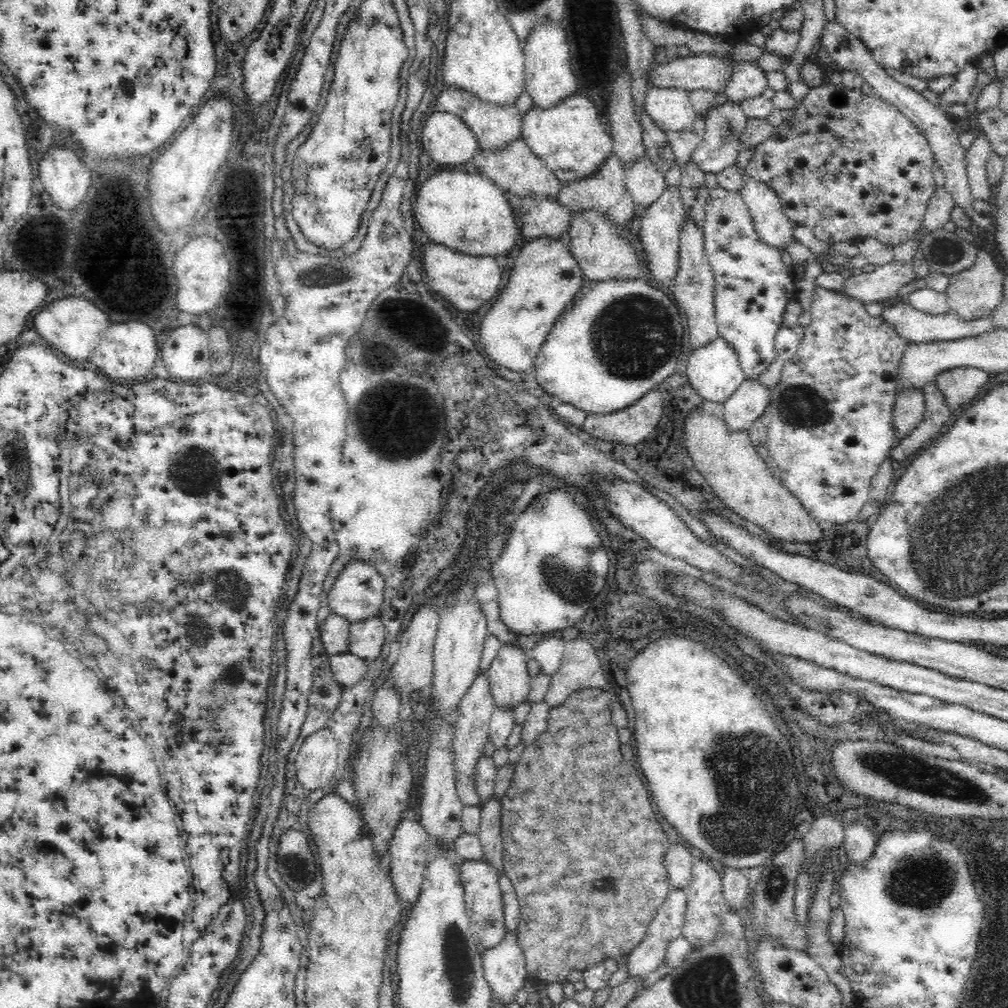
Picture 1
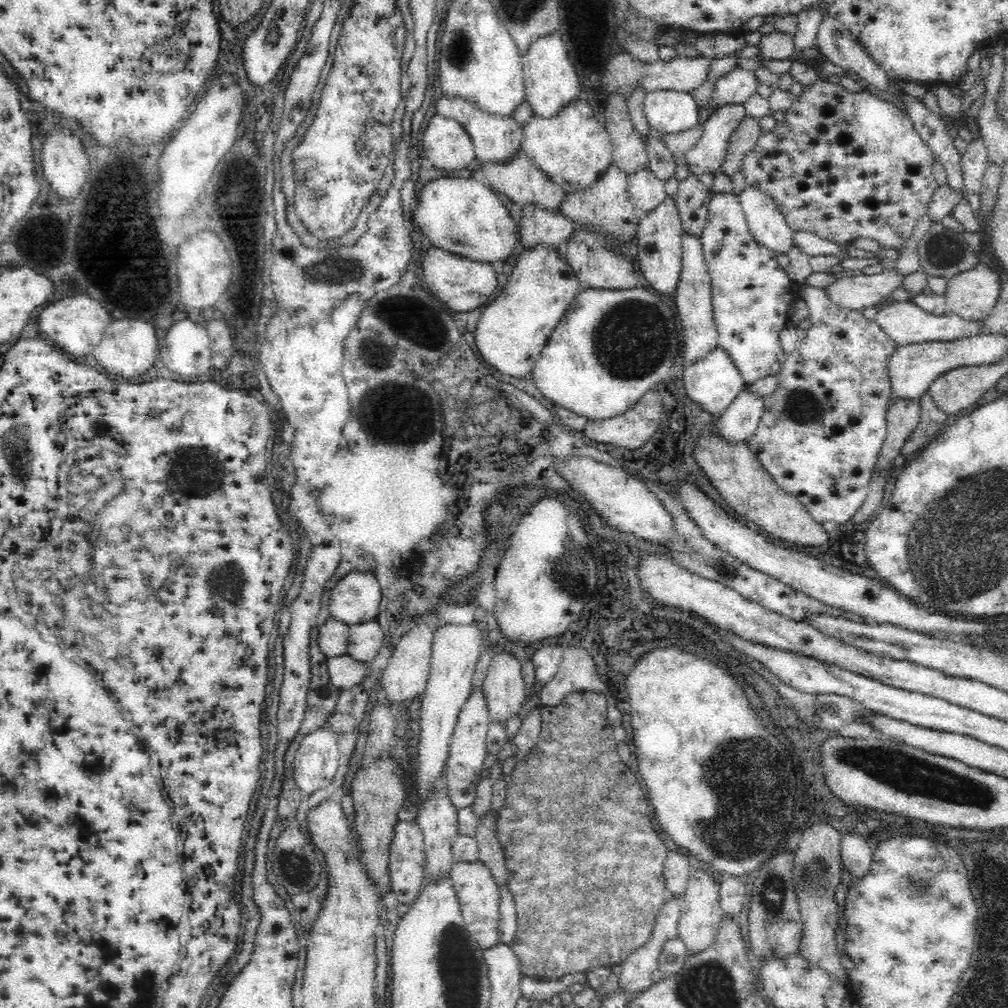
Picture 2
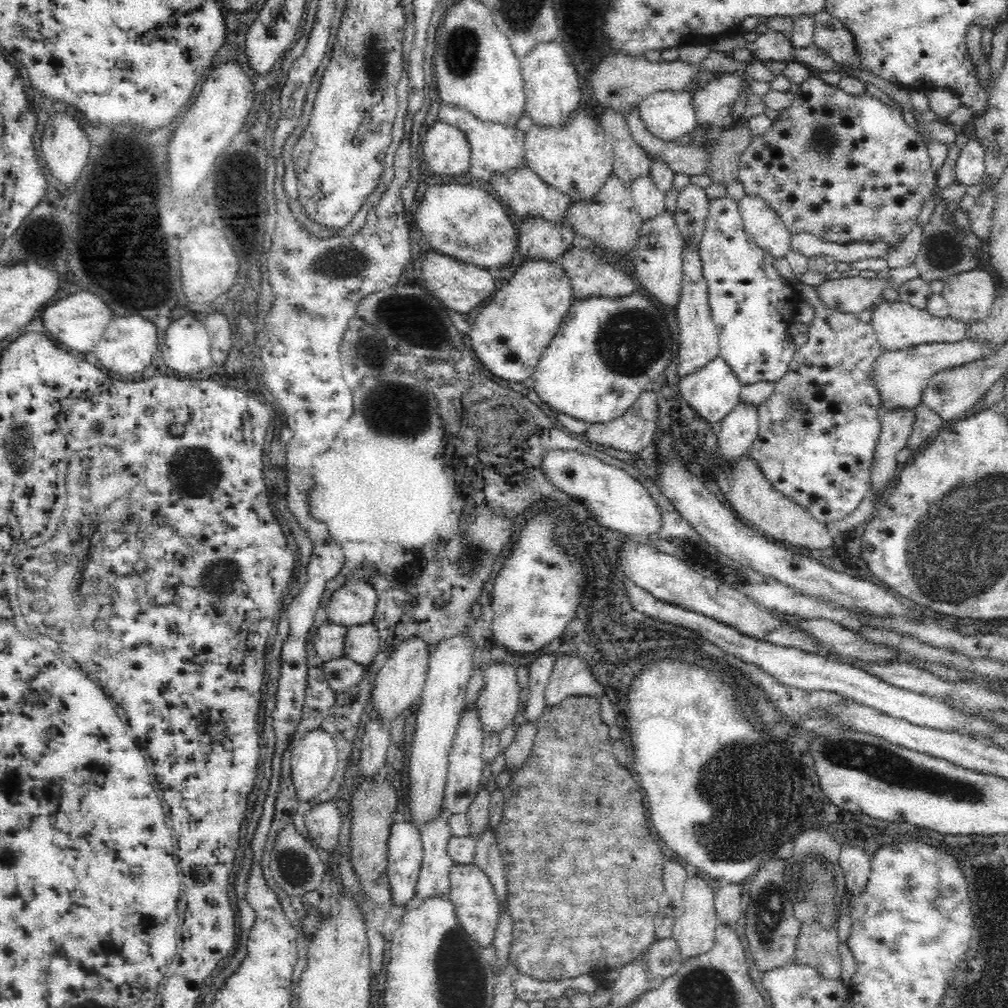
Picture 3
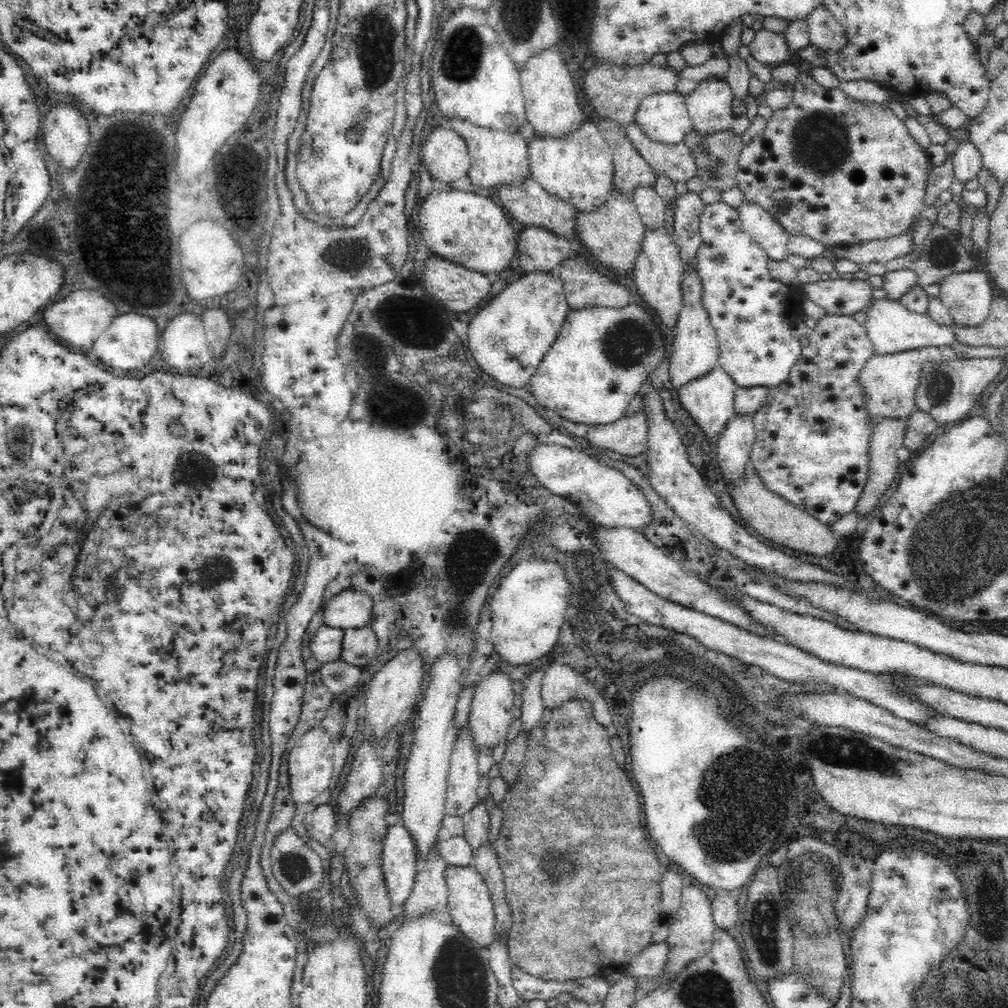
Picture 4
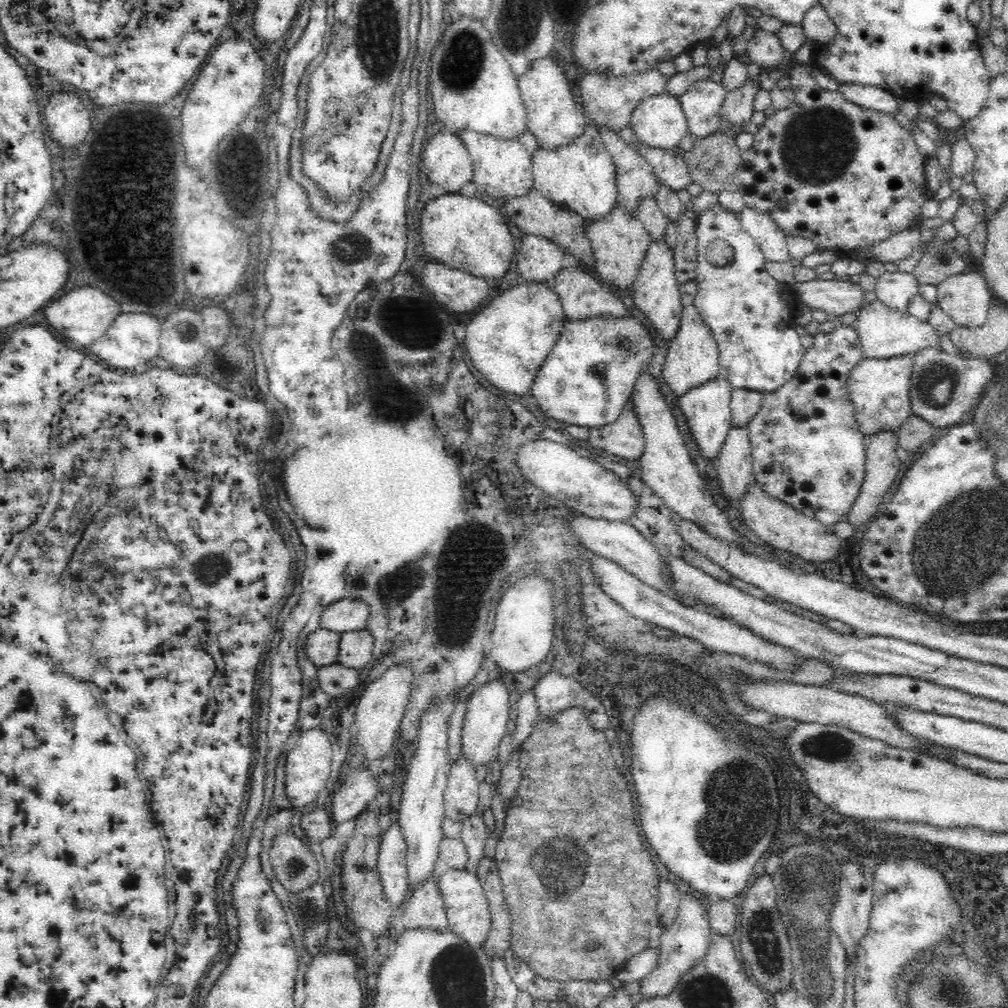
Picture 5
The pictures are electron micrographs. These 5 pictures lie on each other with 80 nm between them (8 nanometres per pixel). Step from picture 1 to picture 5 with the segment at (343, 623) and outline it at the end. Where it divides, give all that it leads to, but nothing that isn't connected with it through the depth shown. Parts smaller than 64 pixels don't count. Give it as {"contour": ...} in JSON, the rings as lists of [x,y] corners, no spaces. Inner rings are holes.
{"contour":[[[317,628],[308,635],[305,642],[305,652],[318,668],[337,662],[339,657],[340,632]]]}

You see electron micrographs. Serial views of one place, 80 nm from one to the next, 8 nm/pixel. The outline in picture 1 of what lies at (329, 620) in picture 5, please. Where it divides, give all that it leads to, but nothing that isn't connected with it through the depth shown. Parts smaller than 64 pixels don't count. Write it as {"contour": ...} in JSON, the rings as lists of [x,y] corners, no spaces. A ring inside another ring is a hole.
{"contour":[[[356,558],[356,560],[350,560],[350,562],[347,566],[344,566],[343,570],[340,570],[339,576],[336,577],[330,592],[328,592],[328,602],[332,613],[339,614],[340,617],[344,617],[345,620],[353,623],[378,615],[383,605],[385,582],[372,564],[368,566],[368,560],[360,562]]]}

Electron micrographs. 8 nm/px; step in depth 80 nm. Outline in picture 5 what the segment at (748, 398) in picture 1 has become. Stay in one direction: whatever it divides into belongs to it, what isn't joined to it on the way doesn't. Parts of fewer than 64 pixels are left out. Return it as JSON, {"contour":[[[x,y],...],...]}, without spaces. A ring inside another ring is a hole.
{"contour":[[[733,424],[724,441],[719,460],[716,462],[718,480],[725,496],[732,502],[738,502],[738,498],[746,494],[748,484],[755,480],[747,426],[736,427]]]}

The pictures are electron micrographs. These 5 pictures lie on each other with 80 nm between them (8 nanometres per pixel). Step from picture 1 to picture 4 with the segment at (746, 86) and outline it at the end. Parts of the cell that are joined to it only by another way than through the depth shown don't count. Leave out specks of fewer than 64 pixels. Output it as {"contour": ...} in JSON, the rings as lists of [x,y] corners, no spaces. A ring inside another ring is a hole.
{"contour":[[[708,78],[685,95],[685,105],[689,111],[693,129],[700,134],[731,130],[742,135],[749,125],[746,113],[734,116],[731,104],[735,99],[731,86],[722,78]]]}

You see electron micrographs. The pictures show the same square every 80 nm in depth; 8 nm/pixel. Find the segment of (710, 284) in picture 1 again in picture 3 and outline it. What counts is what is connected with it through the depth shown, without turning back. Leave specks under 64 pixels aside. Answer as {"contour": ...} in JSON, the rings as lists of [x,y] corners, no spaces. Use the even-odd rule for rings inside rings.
{"contour":[[[685,242],[683,246],[683,275],[680,300],[676,304],[676,318],[679,322],[680,342],[678,342],[677,372],[684,379],[696,370],[707,366],[719,354],[719,332],[711,315],[708,300],[708,283],[703,275],[699,245]]]}

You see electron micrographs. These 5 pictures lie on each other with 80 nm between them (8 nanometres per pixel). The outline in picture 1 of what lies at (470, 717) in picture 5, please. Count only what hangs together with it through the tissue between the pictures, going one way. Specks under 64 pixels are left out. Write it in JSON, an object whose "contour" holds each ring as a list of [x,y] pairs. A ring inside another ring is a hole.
{"contour":[[[502,645],[487,670],[491,696],[496,706],[515,708],[526,700],[532,676],[528,672],[529,651],[518,645]]]}

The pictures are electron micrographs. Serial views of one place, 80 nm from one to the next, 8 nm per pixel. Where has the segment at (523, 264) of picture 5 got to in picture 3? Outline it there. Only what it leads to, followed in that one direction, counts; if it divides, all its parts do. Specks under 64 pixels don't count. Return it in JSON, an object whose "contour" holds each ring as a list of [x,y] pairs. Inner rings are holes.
{"contour":[[[525,217],[518,232],[518,248],[523,256],[545,258],[548,262],[560,261],[576,236],[576,231],[567,221],[553,224],[539,217]]]}

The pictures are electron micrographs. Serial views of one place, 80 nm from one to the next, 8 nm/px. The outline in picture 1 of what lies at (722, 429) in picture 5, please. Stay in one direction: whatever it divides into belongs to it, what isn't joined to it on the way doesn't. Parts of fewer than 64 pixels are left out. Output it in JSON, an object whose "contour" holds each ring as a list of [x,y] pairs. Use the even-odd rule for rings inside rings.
{"contour":[[[719,334],[707,345],[698,346],[691,352],[687,362],[686,375],[688,375],[690,388],[694,388],[702,398],[706,398],[710,402],[720,402],[720,404],[731,397],[744,383],[744,380],[747,380],[739,357]]]}

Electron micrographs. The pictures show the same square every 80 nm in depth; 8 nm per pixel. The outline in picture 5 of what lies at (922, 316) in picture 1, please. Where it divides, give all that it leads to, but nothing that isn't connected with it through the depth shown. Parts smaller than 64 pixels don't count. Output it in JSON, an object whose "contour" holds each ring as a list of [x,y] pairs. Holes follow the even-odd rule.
{"contour":[[[878,299],[864,303],[862,308],[856,310],[856,314],[854,327],[865,358],[900,357],[915,354],[926,347],[940,347],[941,337],[944,335],[928,321],[920,320],[906,310],[892,310]]]}

